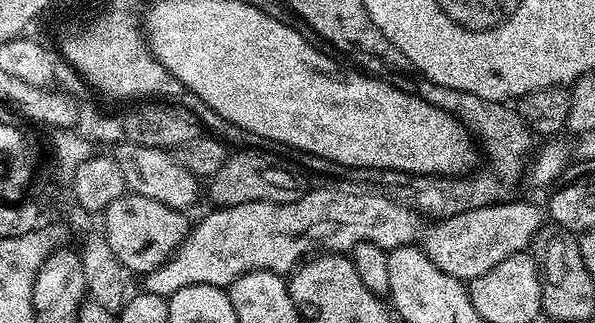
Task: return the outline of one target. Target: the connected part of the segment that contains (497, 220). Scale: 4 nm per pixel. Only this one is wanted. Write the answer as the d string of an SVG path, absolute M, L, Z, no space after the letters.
M533 201L497 203L459 213L450 219L438 219L428 225L430 227L426 231L424 228L419 239L421 250L439 270L456 279L468 281L495 269L499 261L526 250L543 225L543 211Z

